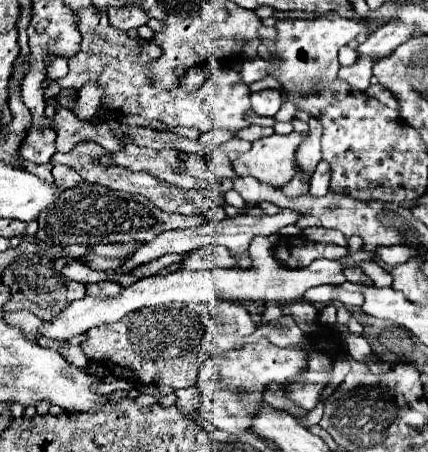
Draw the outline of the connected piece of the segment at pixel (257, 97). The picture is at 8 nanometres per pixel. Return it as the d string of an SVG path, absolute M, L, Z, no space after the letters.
M266 89L266 91L258 91L250 95L252 101L252 109L262 115L262 117L274 117L282 105L282 97L280 91L276 89Z

